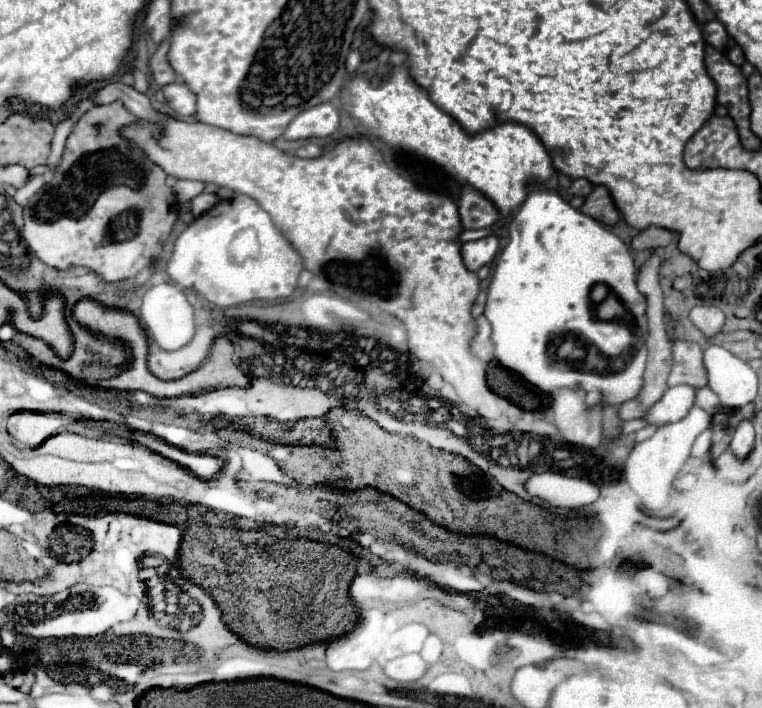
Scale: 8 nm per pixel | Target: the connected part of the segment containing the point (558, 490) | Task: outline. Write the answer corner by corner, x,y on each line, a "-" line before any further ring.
557,471
533,473
525,481
525,491
531,497
547,501
555,509
581,511
599,499
599,487
585,477
569,477

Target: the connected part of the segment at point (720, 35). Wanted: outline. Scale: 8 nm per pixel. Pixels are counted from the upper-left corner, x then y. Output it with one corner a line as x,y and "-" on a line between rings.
709,21
709,23
705,23
705,25
703,25
703,37
705,37
705,41
707,41
709,45
713,45
715,49
719,49
719,51
725,51
725,49
727,49
729,37
727,37
725,27
723,27
719,21

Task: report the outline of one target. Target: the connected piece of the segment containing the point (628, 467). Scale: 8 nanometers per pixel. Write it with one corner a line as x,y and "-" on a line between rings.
693,407
685,419
657,427
657,431
651,439
633,447
631,455
625,461
625,469
623,469
625,481
641,497
641,501
647,509
663,509
667,505
671,481
675,479
675,475
683,467
683,463
687,461
697,435
709,427
711,427
711,415
707,411
703,411
701,407

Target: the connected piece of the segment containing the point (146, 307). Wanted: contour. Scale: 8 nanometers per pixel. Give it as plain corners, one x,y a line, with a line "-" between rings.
161,283
145,291
143,303
141,303
141,327
145,329
147,337
153,339
161,349
175,351
187,345
193,339
195,333
195,321
193,321
193,307
187,301
185,293
177,289
173,283

